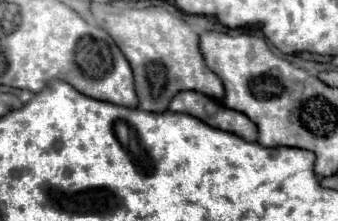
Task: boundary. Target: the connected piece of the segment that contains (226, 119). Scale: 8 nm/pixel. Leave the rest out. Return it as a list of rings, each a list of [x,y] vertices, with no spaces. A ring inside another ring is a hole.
[[[192,90],[178,92],[170,102],[170,110],[190,114],[212,128],[232,132],[248,142],[256,142],[258,138],[258,128],[248,116],[244,116],[242,112],[234,112],[200,92],[192,92]]]

